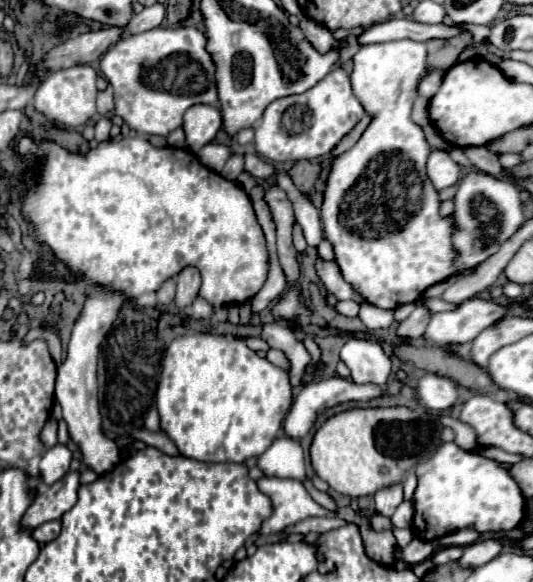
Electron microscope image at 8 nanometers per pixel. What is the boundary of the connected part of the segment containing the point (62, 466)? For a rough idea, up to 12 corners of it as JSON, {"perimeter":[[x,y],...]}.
{"perimeter":[[57,443],[43,451],[39,471],[53,485],[69,471],[69,447]]}

